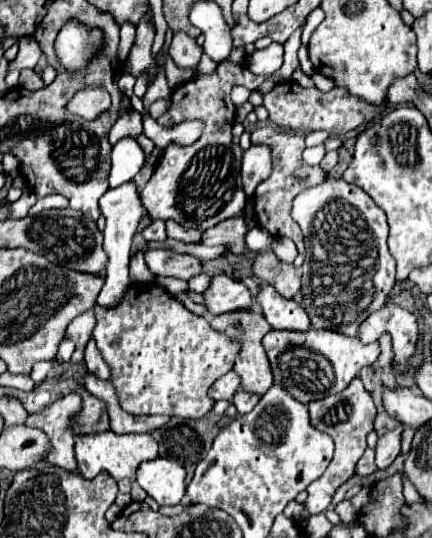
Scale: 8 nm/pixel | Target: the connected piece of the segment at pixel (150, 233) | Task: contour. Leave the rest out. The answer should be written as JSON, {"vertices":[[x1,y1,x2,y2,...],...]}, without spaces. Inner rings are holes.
{"vertices":[[157,220,155,224,149,224,149,226,143,230,143,236,145,236,149,242,165,242,165,240,167,240,165,222]]}

